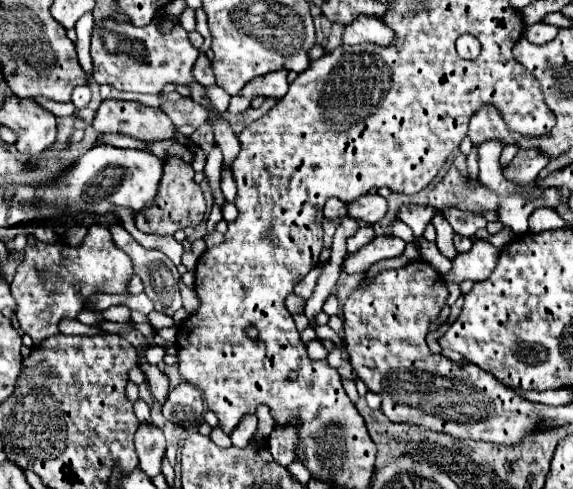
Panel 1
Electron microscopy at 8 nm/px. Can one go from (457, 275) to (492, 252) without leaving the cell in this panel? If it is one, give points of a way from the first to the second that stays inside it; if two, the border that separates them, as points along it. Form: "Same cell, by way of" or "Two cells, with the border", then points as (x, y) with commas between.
Same cell, by way of (474, 257)

